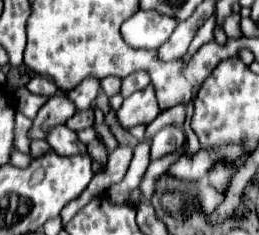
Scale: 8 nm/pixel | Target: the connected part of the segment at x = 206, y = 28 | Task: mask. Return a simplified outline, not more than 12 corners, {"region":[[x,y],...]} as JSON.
{"region":[[210,16],[196,38],[190,50],[182,58],[184,62],[206,42],[214,40],[216,18]]}

